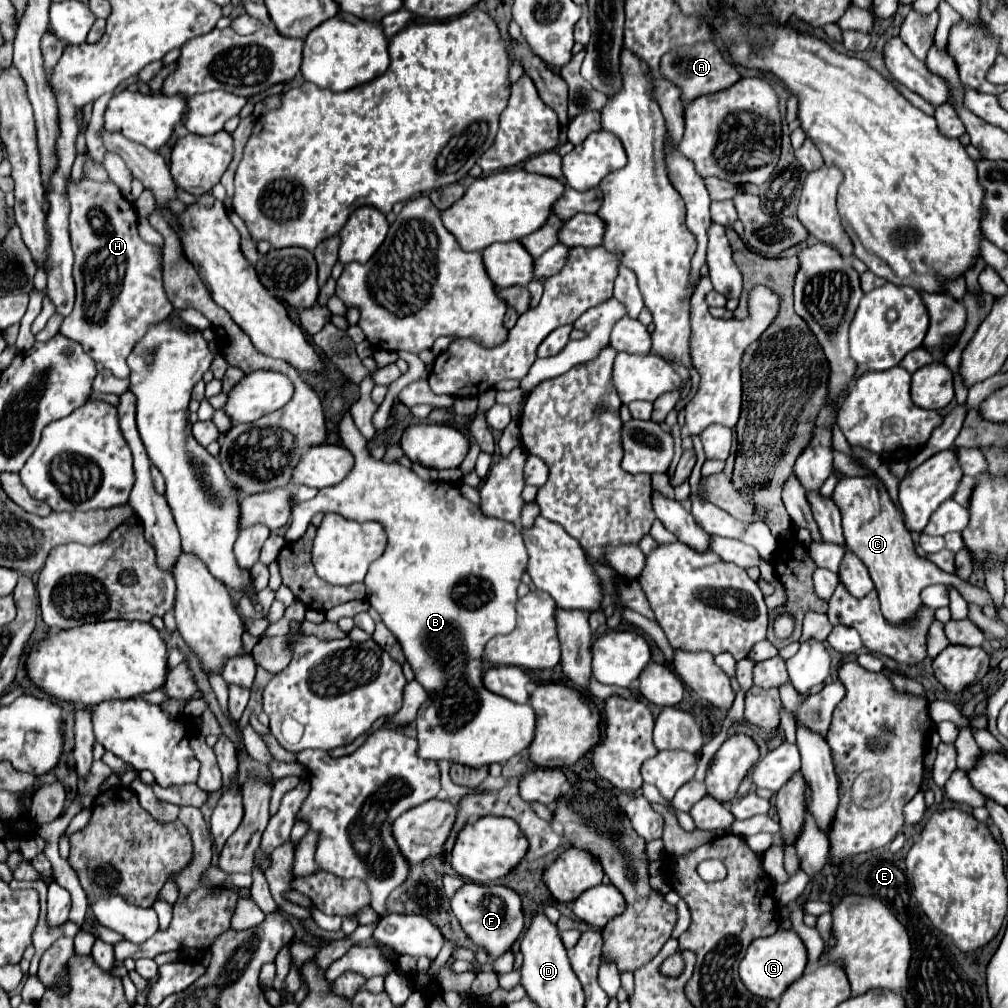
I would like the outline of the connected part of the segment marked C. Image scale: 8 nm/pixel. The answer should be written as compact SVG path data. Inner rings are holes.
M843 476L833 492L833 500L839 506L843 516L845 544L867 566L871 580L875 584L875 590L879 594L881 614L887 622L903 624L917 618L917 610L923 606L919 592L931 584L955 586L967 602L975 602L982 608L986 605L995 606L987 590L981 590L973 586L969 580L961 580L955 574L947 574L933 562L917 556L911 532L905 528L899 510L895 508L885 486L881 486L877 478Z

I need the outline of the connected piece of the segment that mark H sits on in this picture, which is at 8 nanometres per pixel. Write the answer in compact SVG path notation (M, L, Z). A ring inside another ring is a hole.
M83 178L79 184L75 184L69 180L67 198L71 202L69 232L71 232L71 246L75 254L73 278L77 286L77 300L75 300L73 312L61 322L59 332L79 342L95 362L109 368L117 378L129 378L127 356L131 354L133 344L137 344L139 338L145 336L151 324L165 320L173 310L163 290L161 268L159 268L161 250L141 240L137 232L137 212L133 204L127 202L111 182L97 184Z

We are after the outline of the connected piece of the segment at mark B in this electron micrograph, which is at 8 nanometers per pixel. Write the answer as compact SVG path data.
M351 414L343 416L339 434L355 458L351 472L337 486L323 488L313 500L301 502L293 508L291 526L287 528L285 540L293 542L301 538L309 526L309 520L317 512L335 512L355 522L373 520L385 528L387 548L381 558L369 566L365 576L367 602L379 612L385 626L397 636L405 658L415 670L417 682L421 682L431 696L431 700L421 706L415 720L419 744L417 756L423 760L447 760L451 764L463 764L471 768L481 768L493 762L505 764L511 756L517 756L529 748L535 732L535 712L529 704L515 704L503 696L491 694L483 686L481 656L485 644L493 636L509 634L515 628L517 586L529 560L521 530L511 522L481 514L481 508L469 502L461 494L461 488L453 482L427 482L401 464L387 464L383 460L371 458L367 440L353 424Z

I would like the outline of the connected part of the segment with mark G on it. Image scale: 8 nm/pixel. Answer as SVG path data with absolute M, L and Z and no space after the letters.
M777 930L773 936L757 938L751 942L745 958L739 964L739 976L745 988L759 998L779 1000L779 996L803 976L807 966L807 948L793 930Z

